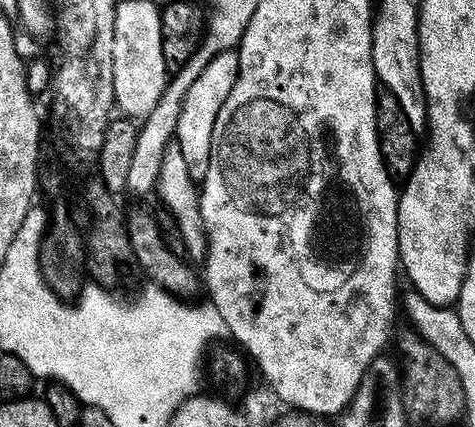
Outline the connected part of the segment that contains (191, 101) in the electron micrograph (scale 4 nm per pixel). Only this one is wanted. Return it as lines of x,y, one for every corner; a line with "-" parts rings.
236,49
215,56
207,68
196,77
195,84
192,84
183,98
175,141
179,146
179,151
183,152
183,159
187,162
190,176
195,180
204,179
209,167
211,132
215,129
215,116
219,116
219,108
223,108
223,100
227,100
227,96
231,96
231,88
235,88
238,68

